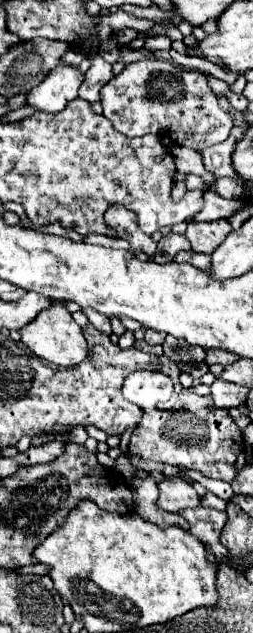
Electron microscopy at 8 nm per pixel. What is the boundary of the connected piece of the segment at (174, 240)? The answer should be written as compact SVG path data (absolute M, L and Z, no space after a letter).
M166 234L166 236L162 236L162 240L158 242L158 250L156 250L156 254L154 254L154 260L156 260L158 264L172 262L174 254L180 252L180 250L190 250L190 242L186 240L186 236Z

